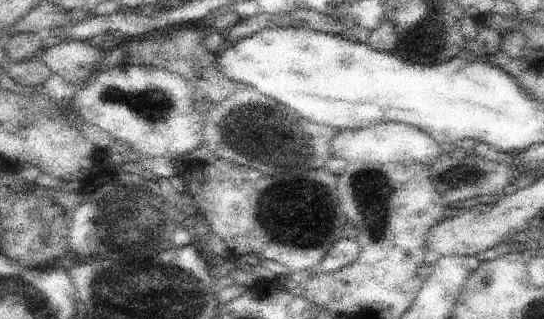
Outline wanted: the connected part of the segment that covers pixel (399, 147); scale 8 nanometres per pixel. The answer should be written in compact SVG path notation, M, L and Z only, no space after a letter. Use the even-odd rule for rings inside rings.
M388 122L360 129L346 129L338 131L332 138L332 154L344 159L347 163L400 163L434 165L442 157L440 146L426 132L416 126L398 122Z

